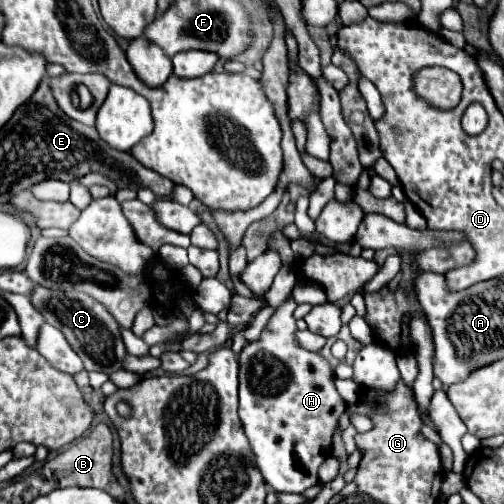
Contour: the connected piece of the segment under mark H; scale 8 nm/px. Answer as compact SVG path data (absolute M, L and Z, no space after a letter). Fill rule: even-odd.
M290 297L284 305L276 309L268 325L262 329L258 341L248 343L240 355L240 419L250 441L250 447L256 455L258 469L264 475L264 481L278 493L304 493L308 487L314 487L318 481L318 467L330 457L332 451L332 431L338 417L344 413L346 403L334 387L332 367L318 353L310 353L298 347L294 339L296 319L292 317L296 309L294 299Z

